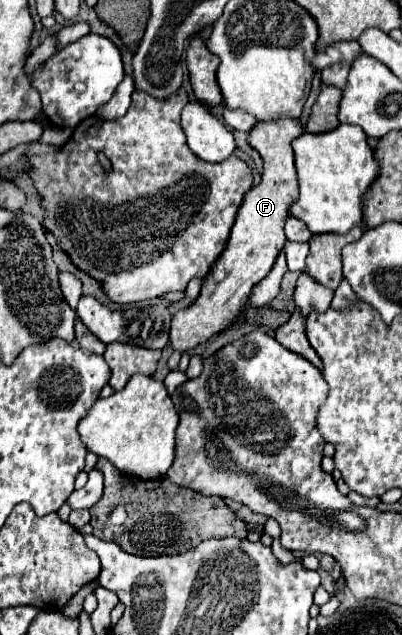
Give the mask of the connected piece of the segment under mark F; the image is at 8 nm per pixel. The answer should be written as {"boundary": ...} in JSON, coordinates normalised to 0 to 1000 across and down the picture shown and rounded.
{"boundary":[[[701,184],[672,194],[637,194],[637,200],[622,206],[617,225],[647,241],[657,254],[652,285],[612,304],[592,329],[587,351],[572,364],[562,392],[502,443],[493,471],[473,483],[448,487],[428,496],[423,546],[433,553],[463,556],[488,543],[517,537],[532,524],[547,524],[572,515],[612,480],[627,452],[667,433],[692,398],[711,386],[716,376],[706,370],[706,351],[721,335],[721,320],[741,313],[741,285],[726,241],[726,222],[741,213],[751,213],[746,191],[731,191],[721,184]]]}

